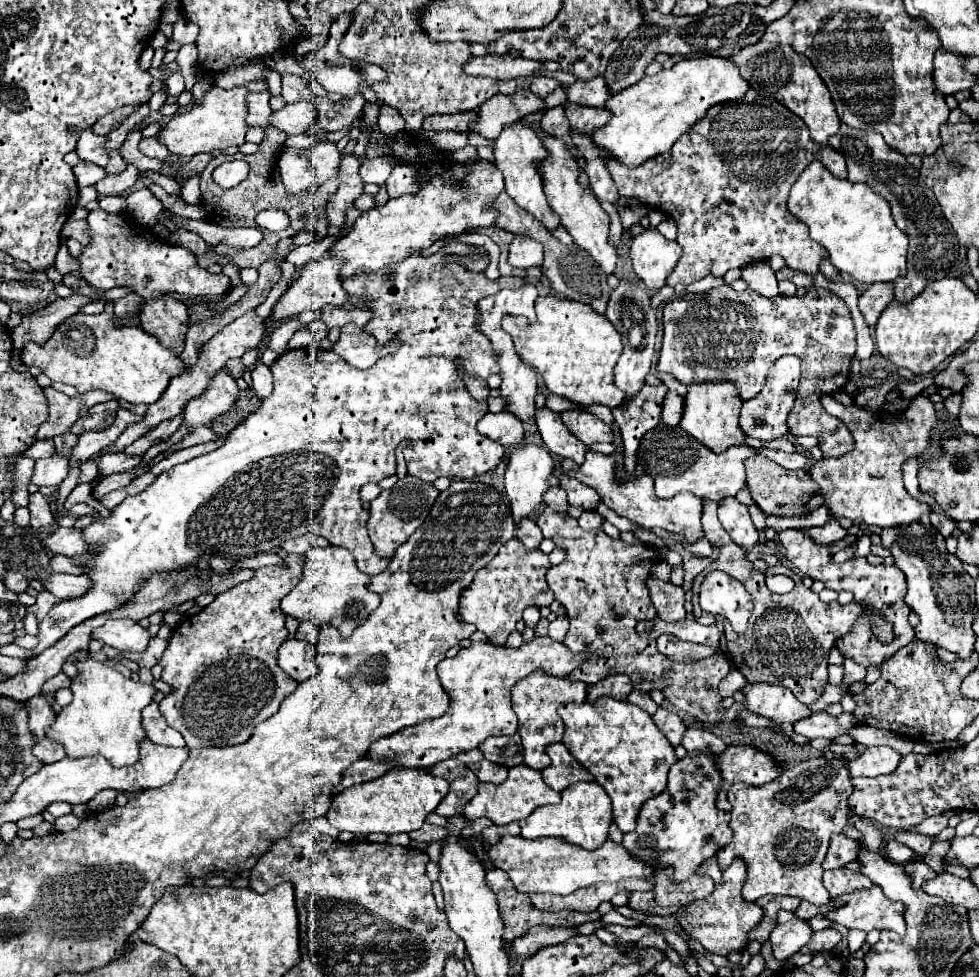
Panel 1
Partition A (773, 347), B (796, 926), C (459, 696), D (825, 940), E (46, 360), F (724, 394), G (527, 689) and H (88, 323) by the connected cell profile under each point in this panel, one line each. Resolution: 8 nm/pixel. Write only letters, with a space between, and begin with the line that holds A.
A
B
C
D
E H
F
G

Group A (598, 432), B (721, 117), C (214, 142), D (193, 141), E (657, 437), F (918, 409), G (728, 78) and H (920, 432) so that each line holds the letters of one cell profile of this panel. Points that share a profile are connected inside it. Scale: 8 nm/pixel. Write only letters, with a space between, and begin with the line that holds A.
A
B
C D
E
F H
G

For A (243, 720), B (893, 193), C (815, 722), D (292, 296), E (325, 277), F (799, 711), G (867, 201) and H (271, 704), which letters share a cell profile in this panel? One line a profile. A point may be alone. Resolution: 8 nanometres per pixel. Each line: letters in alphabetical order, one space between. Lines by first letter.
A H
B
C
D E
F
G

